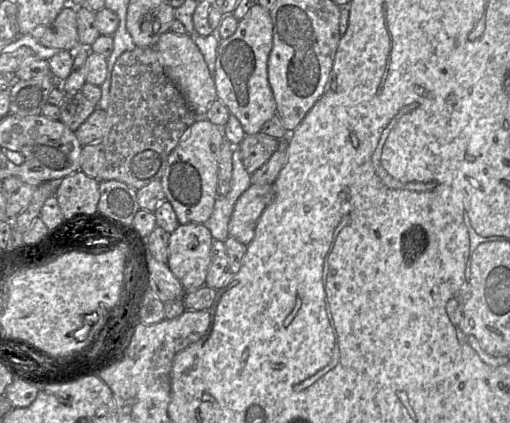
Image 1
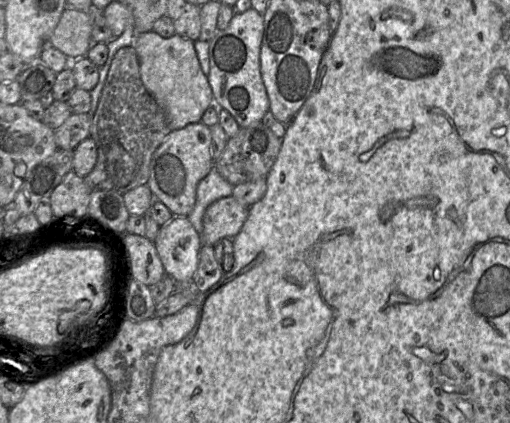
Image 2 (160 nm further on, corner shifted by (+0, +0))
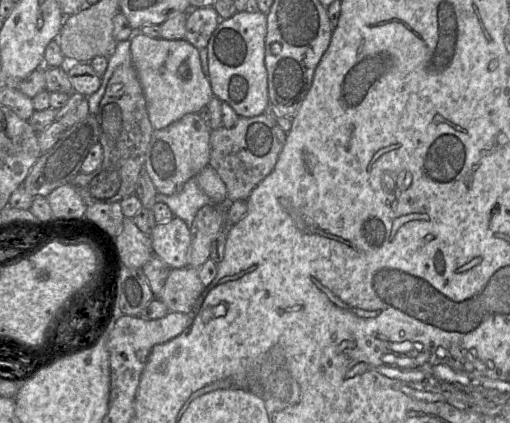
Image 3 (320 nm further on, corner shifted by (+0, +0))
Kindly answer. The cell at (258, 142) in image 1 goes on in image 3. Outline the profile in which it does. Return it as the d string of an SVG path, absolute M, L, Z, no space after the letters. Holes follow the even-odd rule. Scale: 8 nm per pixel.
M265 113L251 117L239 117L232 128L220 127L210 132L209 165L216 170L227 188L227 200L247 200L251 191L274 169L278 156L285 144L287 133Z

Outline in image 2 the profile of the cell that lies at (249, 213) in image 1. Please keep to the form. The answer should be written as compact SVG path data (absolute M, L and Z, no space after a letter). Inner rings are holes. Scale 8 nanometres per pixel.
M232 195L210 204L203 215L202 246L214 246L223 238L234 238L241 230L249 207L242 205Z

